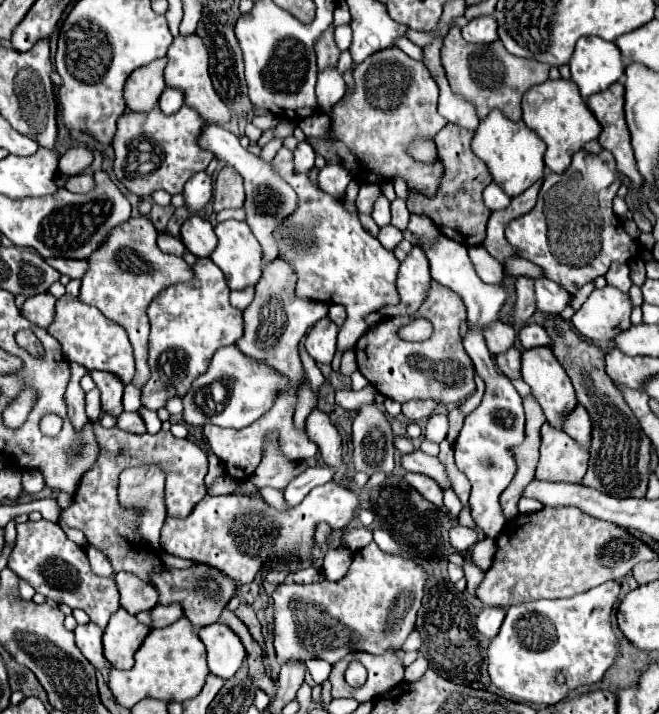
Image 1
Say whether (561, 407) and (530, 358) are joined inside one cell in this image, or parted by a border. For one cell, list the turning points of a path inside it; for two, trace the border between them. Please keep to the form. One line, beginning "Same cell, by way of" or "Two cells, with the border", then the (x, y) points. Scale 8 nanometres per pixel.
Same cell, by way of (560, 403)

